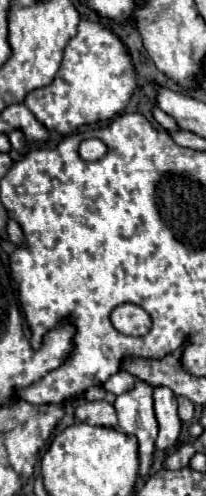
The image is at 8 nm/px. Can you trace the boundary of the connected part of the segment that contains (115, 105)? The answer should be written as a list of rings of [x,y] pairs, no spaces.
[[[81,20],[79,32],[69,40],[55,80],[25,96],[35,118],[57,134],[71,134],[83,124],[97,124],[121,114],[137,88],[137,72],[121,38],[99,22]]]

